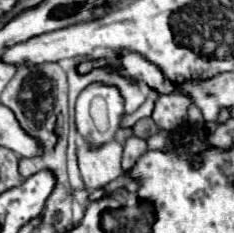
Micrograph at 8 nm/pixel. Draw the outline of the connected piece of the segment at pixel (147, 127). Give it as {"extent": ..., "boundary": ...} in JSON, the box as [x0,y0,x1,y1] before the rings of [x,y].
{"extent":[133,117,159,139],"boundary":[[[143,117],[133,125],[133,135],[141,137],[141,139],[149,139],[151,135],[155,135],[159,131],[159,127],[155,125],[155,121],[151,117]]]}

